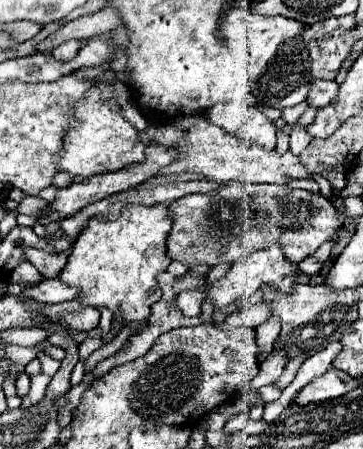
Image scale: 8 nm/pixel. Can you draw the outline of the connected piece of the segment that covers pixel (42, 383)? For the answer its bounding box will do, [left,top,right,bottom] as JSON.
[23,374,51,408]

